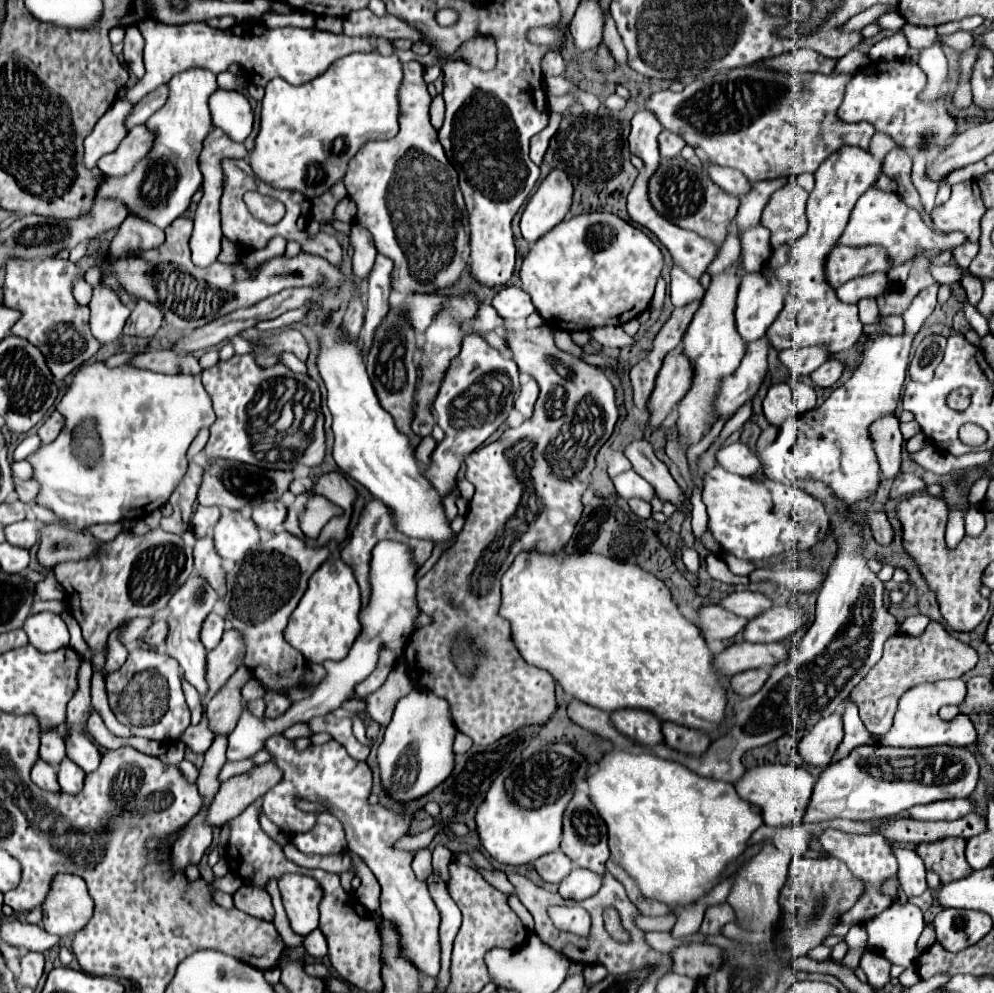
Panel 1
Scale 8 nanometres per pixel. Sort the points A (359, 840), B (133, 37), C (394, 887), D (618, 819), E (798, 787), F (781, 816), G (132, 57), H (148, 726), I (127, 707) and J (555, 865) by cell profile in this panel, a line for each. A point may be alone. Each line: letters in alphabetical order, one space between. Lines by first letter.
A C
B G
D
E F
H I
J

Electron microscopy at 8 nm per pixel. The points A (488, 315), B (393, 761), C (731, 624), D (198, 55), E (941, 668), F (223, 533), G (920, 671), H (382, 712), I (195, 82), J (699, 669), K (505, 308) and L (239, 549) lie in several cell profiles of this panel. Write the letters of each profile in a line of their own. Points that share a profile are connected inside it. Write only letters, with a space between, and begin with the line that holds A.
A
B
C
D
E G
F L
H
I
J
K

